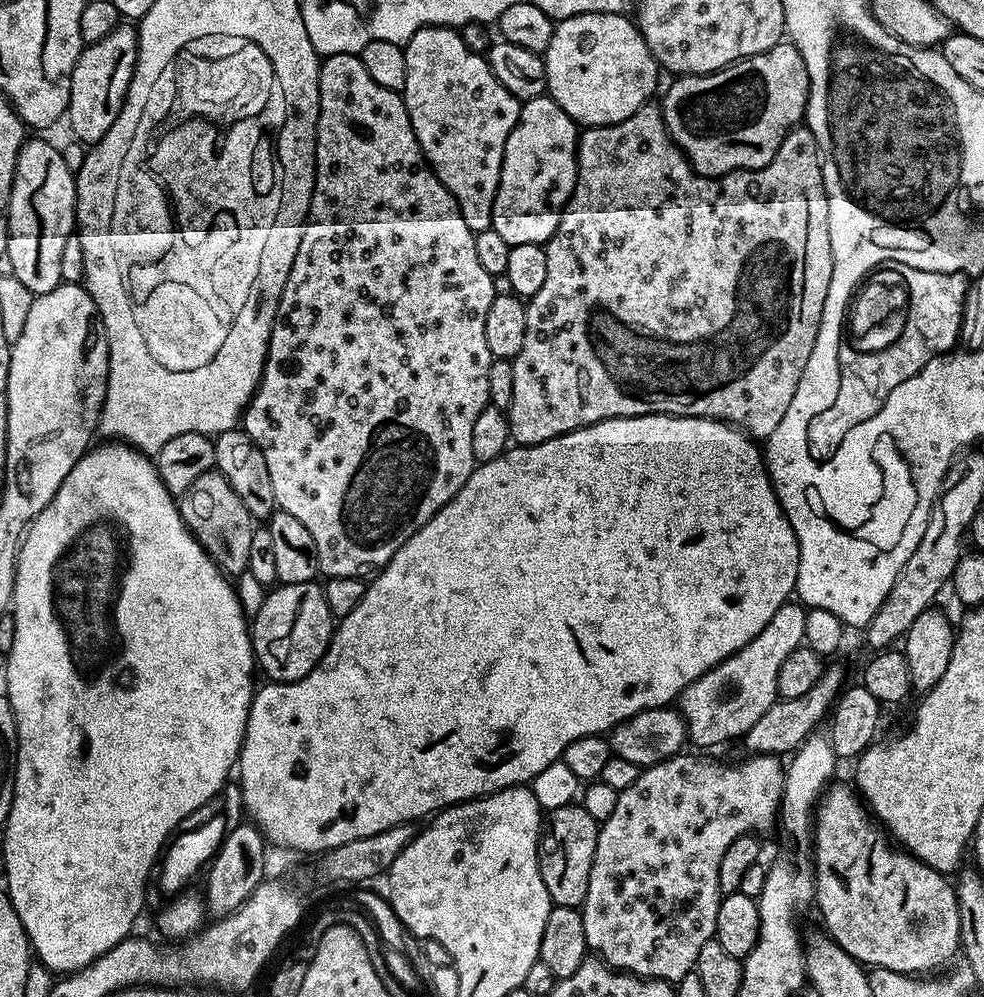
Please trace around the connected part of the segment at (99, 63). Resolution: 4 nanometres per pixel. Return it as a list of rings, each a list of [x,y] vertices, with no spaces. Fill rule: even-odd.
[[[117,26],[102,42],[87,45],[81,52],[72,71],[70,102],[66,113],[66,124],[72,127],[77,141],[85,146],[98,143],[114,126],[114,118],[124,105],[130,86],[130,78],[136,65],[136,51],[140,41],[137,29],[132,26]],[[128,27],[128,28],[124,28]]]

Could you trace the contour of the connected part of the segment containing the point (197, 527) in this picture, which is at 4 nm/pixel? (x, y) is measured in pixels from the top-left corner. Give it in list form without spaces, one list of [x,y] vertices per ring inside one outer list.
[[[218,470],[202,474],[179,497],[180,513],[192,537],[208,551],[208,557],[220,567],[220,571],[229,577],[239,577],[248,571],[250,558],[250,538],[254,531],[252,515],[242,506],[242,498],[234,494],[234,486]]]

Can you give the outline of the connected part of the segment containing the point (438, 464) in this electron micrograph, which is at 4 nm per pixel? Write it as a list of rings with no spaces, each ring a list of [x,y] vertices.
[[[347,52],[346,54],[323,57],[320,61],[320,117],[316,127],[316,181],[312,191],[312,201],[308,207],[308,219],[304,224],[302,242],[298,242],[298,254],[294,258],[290,278],[286,278],[286,286],[282,290],[282,298],[278,302],[278,314],[274,318],[274,326],[270,334],[264,373],[260,379],[260,385],[257,386],[255,394],[252,395],[252,401],[244,410],[242,427],[248,433],[249,438],[262,450],[262,458],[266,458],[266,467],[270,469],[270,482],[274,486],[277,509],[286,514],[294,514],[294,518],[298,518],[298,522],[302,522],[302,526],[306,526],[306,530],[310,530],[310,538],[314,538],[314,546],[318,550],[320,572],[323,575],[326,574],[325,577],[354,578],[358,576],[368,578],[386,567],[390,558],[394,558],[394,554],[398,554],[398,550],[402,550],[404,543],[428,519],[434,514],[438,514],[438,510],[442,510],[456,497],[458,490],[462,490],[462,486],[470,478],[473,468],[477,467],[478,462],[474,458],[474,422],[477,421],[478,414],[482,414],[482,410],[489,407],[488,375],[494,359],[490,354],[490,346],[486,346],[486,314],[490,314],[490,302],[498,294],[498,288],[492,285],[495,284],[494,277],[486,274],[486,270],[482,270],[482,265],[478,263],[478,254],[474,250],[475,241],[476,237],[470,230],[470,226],[466,226],[466,218],[462,218],[455,198],[450,194],[450,190],[446,190],[446,186],[442,186],[440,179],[432,173],[428,159],[425,158],[418,146],[418,138],[410,126],[410,114],[404,105],[403,95],[386,90],[386,86],[378,86],[378,82],[374,82],[374,78],[370,78],[370,73],[367,72],[366,66],[360,61],[357,53]]]

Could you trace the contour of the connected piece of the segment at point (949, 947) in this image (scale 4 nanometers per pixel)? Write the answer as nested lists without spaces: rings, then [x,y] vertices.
[[[836,782],[824,793],[814,817],[815,844],[814,904],[820,907],[827,935],[842,946],[842,950],[865,966],[913,977],[939,973],[939,968],[947,969],[957,959],[961,951],[960,919],[953,881],[945,873],[934,871],[915,856],[894,846],[883,827],[874,823],[855,787],[848,785],[847,788]]]

